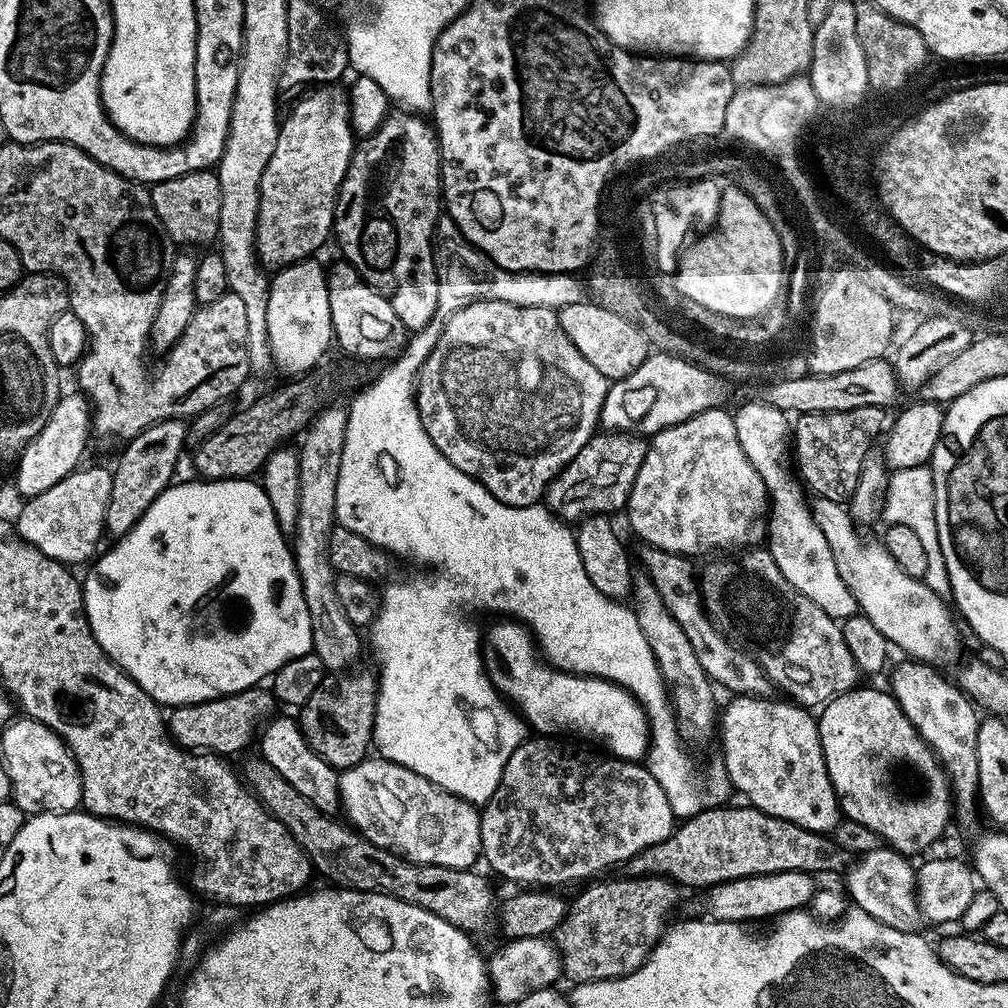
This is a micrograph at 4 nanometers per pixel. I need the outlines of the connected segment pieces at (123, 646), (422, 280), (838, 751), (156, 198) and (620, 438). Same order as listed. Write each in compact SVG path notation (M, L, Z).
M241 478L238 480L206 480L200 484L176 484L164 491L157 500L142 514L142 518L124 536L115 541L116 544L104 557L91 565L88 577L83 577L84 612L92 627L92 633L102 650L123 670L131 680L138 682L146 694L155 700L157 705L179 706L197 704L223 696L233 696L247 688L257 687L267 681L272 673L294 658L304 656L313 651L311 638L311 620L307 614L306 602L299 574L296 572L293 551L289 543L284 542L282 525L276 519L276 511L263 487L255 479Z
M408 110L393 111L373 136L365 136L355 145L336 199L334 225L335 239L340 239L340 248L344 251L343 259L377 292L388 298L394 306L394 314L398 314L400 323L408 330L426 327L440 308L440 281L435 274L432 236L442 216L440 143L436 140L433 125L424 119L423 115Z
M864 687L841 691L823 705L819 713L820 745L824 751L826 770L839 799L840 811L849 821L868 827L880 837L885 833L888 833L888 838L900 836L900 828L892 828L892 824L900 824L900 816L904 816L904 812L900 812L900 796L892 792L896 784L888 784L888 772L884 772L884 768L891 760L912 760L912 734L916 730L905 718L891 691L879 692L876 688Z
M215 171L191 172L182 178L170 178L170 182L151 185L150 191L154 210L173 245L208 244L219 237L222 186Z
M636 434L593 435L586 447L560 471L547 489L547 499L552 499L551 507L558 510L561 517L573 522L589 514L613 514L625 507L632 493L632 484L648 452L648 444Z

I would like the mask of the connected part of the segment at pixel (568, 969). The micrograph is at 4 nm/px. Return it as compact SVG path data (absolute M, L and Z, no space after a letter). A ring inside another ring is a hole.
M621 875L620 880L604 879L608 878L600 878L581 887L584 889L577 894L573 904L571 901L567 905L564 921L558 925L554 933L554 943L560 951L563 975L569 976L573 985L622 978L641 968L654 946L660 943L660 938L669 923L668 915L675 910L676 903L680 900L681 889L664 876Z

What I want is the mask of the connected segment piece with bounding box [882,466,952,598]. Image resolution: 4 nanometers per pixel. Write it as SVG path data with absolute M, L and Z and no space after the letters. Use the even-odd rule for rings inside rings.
M921 466L916 468L904 468L893 471L892 477L887 477L886 491L882 496L882 516L888 519L889 525L901 524L910 526L914 534L918 534L922 546L926 549L926 562L928 574L926 582L932 589L945 598L951 597L952 587L948 581L946 562L942 558L942 546L938 542L938 530L936 529L936 491L932 481L931 467Z

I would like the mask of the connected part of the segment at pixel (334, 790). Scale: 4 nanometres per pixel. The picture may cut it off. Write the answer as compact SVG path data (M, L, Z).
M278 716L269 719L259 733L259 755L270 766L274 766L274 770L278 770L278 774L282 778L286 778L286 782L290 782L290 786L294 786L294 790L298 790L298 794L302 794L302 798L306 798L314 806L318 806L318 810L329 814L335 813L341 807L340 780L337 769L331 768L308 745L306 738L300 733L299 723L293 717L291 720L288 716Z

